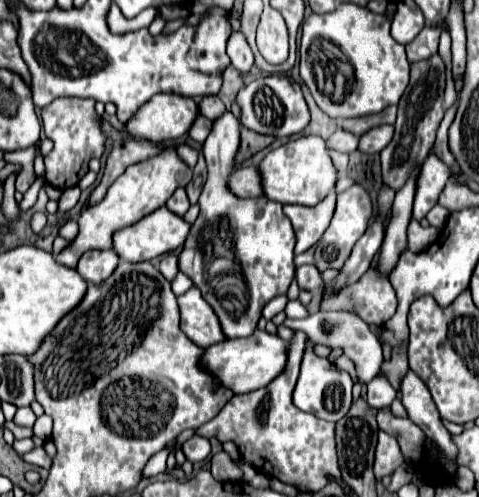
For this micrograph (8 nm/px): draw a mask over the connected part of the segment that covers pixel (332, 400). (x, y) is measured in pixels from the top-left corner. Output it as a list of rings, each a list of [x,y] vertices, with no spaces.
[[[308,342],[308,346],[306,346],[306,354],[304,354],[304,360],[302,360],[298,384],[294,388],[294,398],[292,398],[294,406],[302,412],[314,414],[316,418],[322,418],[322,420],[328,420],[328,422],[338,422],[350,410],[352,378],[350,378],[348,372],[342,372],[334,364],[330,364],[326,358],[318,358],[312,352],[312,346],[314,346],[312,342]]]

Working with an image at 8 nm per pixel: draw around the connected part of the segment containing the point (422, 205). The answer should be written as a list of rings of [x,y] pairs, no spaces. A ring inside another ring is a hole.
[[[430,154],[426,162],[422,164],[422,172],[418,176],[418,190],[414,198],[414,218],[422,220],[430,208],[438,204],[438,198],[448,182],[452,178],[452,168],[444,164],[440,158]]]

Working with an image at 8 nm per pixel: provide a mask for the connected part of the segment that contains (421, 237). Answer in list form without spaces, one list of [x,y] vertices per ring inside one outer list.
[[[414,219],[410,221],[407,230],[408,250],[420,252],[426,246],[430,246],[436,238],[438,238],[438,230],[434,230],[432,226],[430,228],[423,228],[420,222]]]

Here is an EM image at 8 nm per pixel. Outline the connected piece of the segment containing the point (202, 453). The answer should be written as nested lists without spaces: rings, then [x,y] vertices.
[[[194,434],[192,438],[188,438],[184,444],[182,444],[182,452],[186,454],[186,458],[190,462],[202,462],[204,458],[208,458],[210,454],[210,442],[198,434]]]

